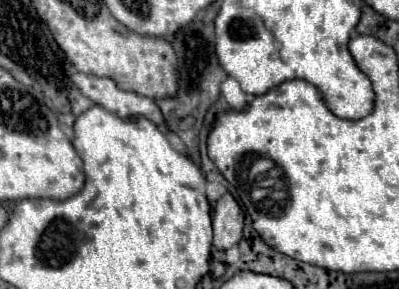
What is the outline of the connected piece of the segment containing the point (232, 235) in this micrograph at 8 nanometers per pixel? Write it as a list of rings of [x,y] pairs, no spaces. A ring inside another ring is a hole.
[[[225,193],[213,209],[213,247],[227,251],[243,237],[243,211],[237,201]]]

